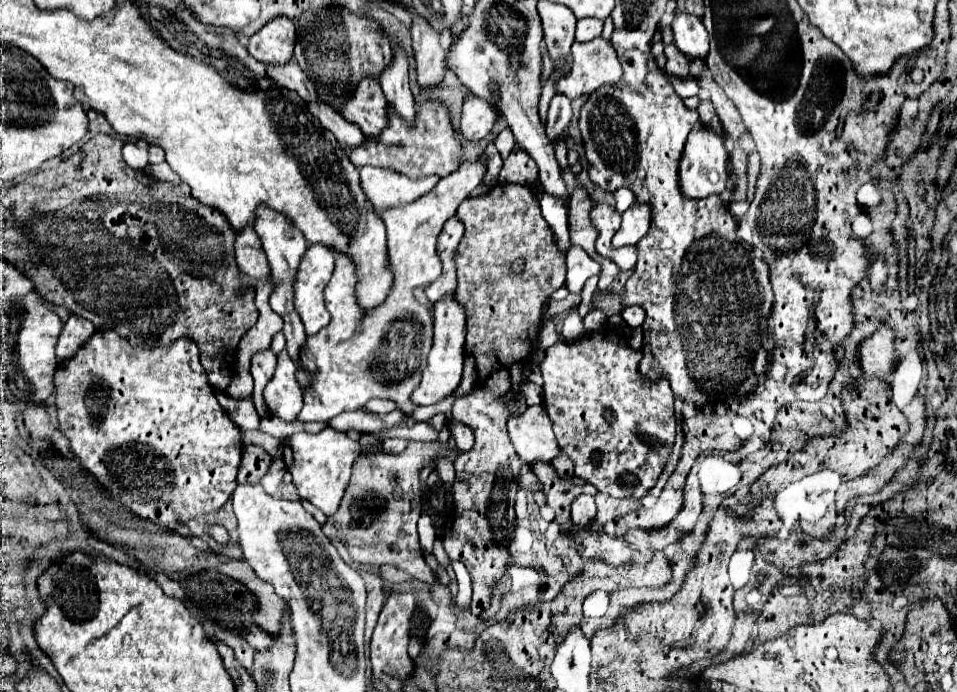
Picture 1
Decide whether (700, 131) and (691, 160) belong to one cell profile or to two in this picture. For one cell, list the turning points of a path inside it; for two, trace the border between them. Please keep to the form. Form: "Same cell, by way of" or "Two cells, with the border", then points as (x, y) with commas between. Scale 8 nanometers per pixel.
Same cell, by way of (699, 146)

